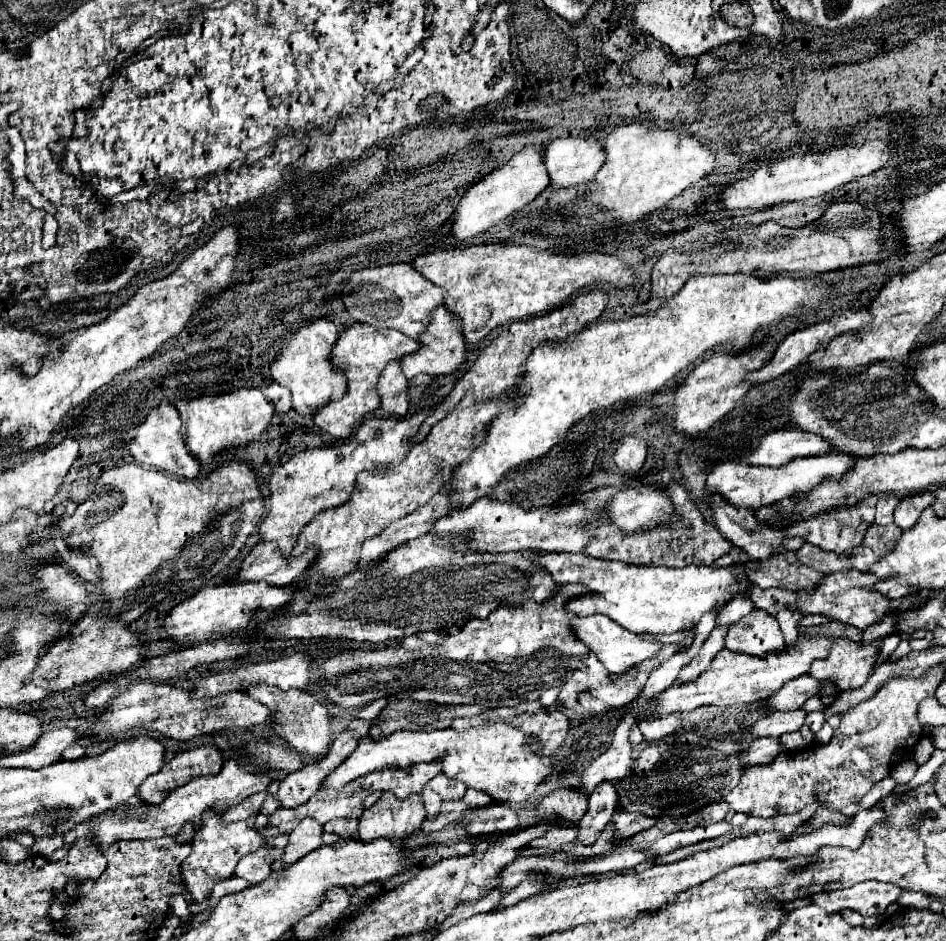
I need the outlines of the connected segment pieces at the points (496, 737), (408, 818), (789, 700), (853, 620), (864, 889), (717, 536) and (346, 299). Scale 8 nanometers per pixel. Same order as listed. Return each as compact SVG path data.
M491 724L467 732L453 732L451 728L433 732L397 730L389 738L379 740L371 740L369 736L365 736L359 740L353 754L333 774L329 774L329 778L325 778L323 786L341 790L355 778L381 770L383 766L399 766L407 772L407 768L411 768L417 762L441 762L441 772L447 778L461 780L467 788L483 790L495 800L521 802L529 798L535 784L539 784L553 772L553 760L539 756L535 746L527 744L529 738L509 724Z
M385 792L371 808L363 810L359 818L359 840L371 842L375 838L385 838L401 846L409 836L421 830L425 816L417 794L409 800L401 800Z
M803 674L795 680L789 680L783 684L783 688L779 688L775 694L771 694L765 702L765 706L769 710L795 710L801 708L803 702L811 696L817 694L817 686L821 682L811 678L809 674Z
M849 570L849 572L837 572L837 574L827 574L825 582L821 582L821 586L817 586L817 590L813 594L805 594L805 592L797 592L797 606L801 608L803 614L825 614L829 618L835 618L843 624L855 626L855 628L869 628L875 622L881 622L881 618L885 618L885 614L891 610L891 598L883 596L877 588L877 578L873 580L869 572L857 572L857 570Z
M861 882L857 886L851 886L849 890L839 892L823 892L807 896L811 904L817 904L819 908L825 908L829 912L841 912L843 908L851 908L859 912L861 916L875 916L883 914L889 904L897 900L901 890L897 886L887 882Z
M677 482L669 484L673 490L673 508L679 510L681 522L677 526L657 528L645 534L613 534L613 530L599 530L599 536L589 542L585 554L603 560L621 560L627 564L665 564L665 566L711 566L719 556L727 554L731 544L721 536L721 532L701 514L693 498Z
M385 264L359 270L339 288L343 294L343 304L353 320L369 322L371 326L397 328L411 338L417 338L425 332L433 310L443 304L445 290L423 278L409 264Z

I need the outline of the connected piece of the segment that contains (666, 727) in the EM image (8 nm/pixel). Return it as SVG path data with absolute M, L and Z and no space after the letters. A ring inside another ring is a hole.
M663 714L663 716L653 716L649 720L641 720L639 722L639 730L643 734L645 740L653 742L653 740L659 740L671 732L675 732L677 728L681 726L681 720L677 714Z

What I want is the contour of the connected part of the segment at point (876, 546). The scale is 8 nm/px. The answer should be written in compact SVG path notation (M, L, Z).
M875 524L865 534L863 544L869 546L881 558L881 556L889 554L895 548L895 544L901 538L901 534L903 534L903 530L899 526L895 526L895 524L893 526L879 526L879 524Z

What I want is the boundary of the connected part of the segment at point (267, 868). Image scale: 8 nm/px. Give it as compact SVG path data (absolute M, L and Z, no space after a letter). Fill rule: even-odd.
M261 848L259 852L253 852L249 856L245 856L237 868L235 868L235 876L247 880L247 882L261 882L271 874L271 850L269 848Z

